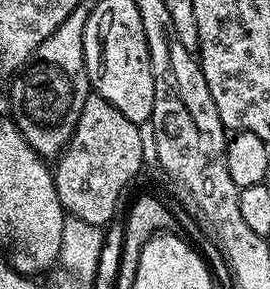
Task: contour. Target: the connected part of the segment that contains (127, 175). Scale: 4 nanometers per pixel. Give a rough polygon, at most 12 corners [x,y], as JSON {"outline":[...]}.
{"outline":[[91,93],[53,168],[73,218],[115,218],[142,131]]}

